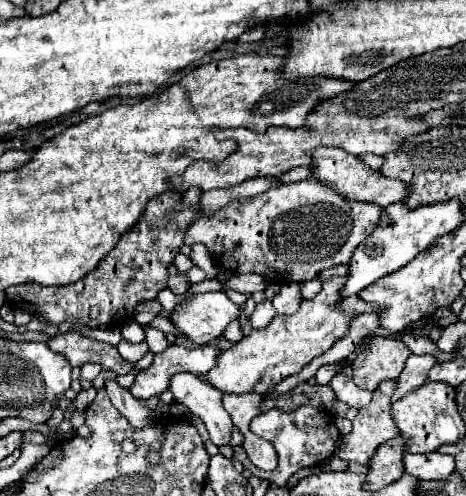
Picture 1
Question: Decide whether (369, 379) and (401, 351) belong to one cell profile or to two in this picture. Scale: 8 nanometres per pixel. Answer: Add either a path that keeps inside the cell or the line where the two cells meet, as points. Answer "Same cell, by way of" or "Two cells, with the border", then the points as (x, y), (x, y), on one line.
Same cell, by way of (384, 373), (386, 363)

